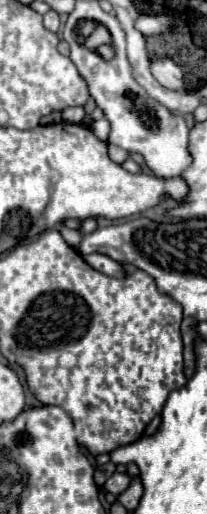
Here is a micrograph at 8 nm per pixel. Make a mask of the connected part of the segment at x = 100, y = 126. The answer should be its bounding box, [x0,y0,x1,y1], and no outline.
[90,119,110,141]

